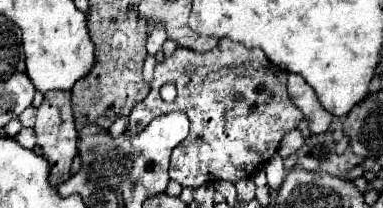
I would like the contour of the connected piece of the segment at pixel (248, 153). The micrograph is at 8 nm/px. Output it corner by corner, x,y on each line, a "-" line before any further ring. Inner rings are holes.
221,39
221,43
207,53
195,53
191,49
177,47
173,55
159,61
153,73
151,93
131,111
125,135
137,135
155,117
169,111
177,111
177,109
185,111
187,117
191,119
191,133
183,143
179,143
179,147
173,149
169,177
177,181
181,187
191,187
191,189
197,189
205,183
213,183
221,179
235,183
239,179
251,177
275,155
283,135
293,131
297,123
303,119
301,109
297,109
287,95
287,71
277,69
261,49
250,50
229,39
-
167,81
175,81
177,85
177,99
173,103
165,103
159,97
159,89

